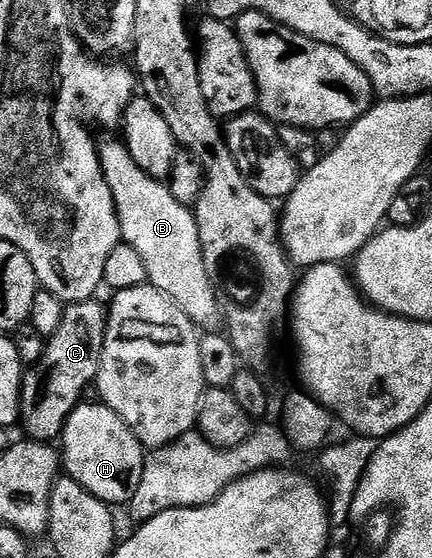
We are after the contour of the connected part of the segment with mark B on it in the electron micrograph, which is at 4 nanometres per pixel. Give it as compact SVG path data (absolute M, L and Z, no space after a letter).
M124 139L101 140L97 149L107 186L115 198L121 239L137 251L147 266L148 283L167 294L198 326L218 323L221 306L207 274L199 242L199 226L192 211L184 208L169 192L168 183L143 171L133 160Z

